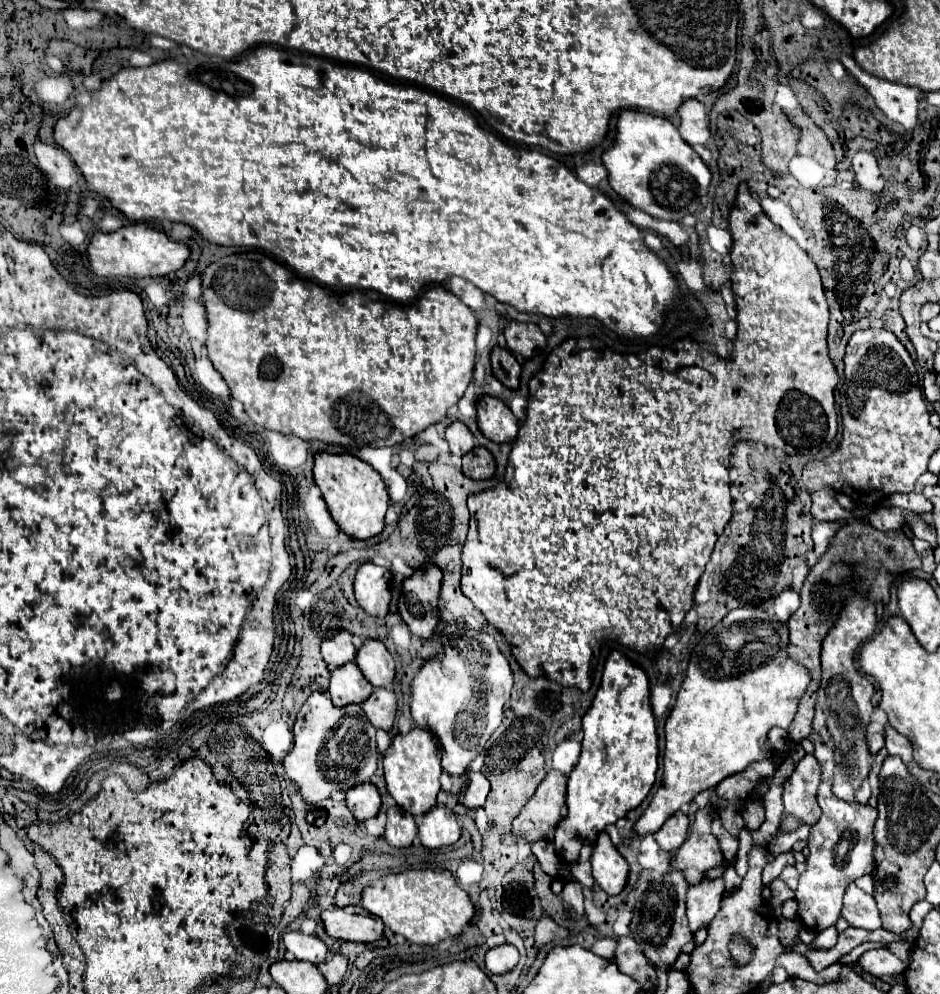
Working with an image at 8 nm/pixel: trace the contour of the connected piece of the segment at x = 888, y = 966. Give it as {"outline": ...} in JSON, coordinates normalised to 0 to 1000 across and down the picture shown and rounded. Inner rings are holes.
{"outline":[[[928,954],[915,962],[915,972],[930,982],[955,982],[964,976],[964,970],[945,954]]]}

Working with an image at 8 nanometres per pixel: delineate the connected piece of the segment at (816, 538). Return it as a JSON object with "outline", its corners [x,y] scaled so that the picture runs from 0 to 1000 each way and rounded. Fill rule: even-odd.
{"outline":[[[866,521],[864,542],[868,559],[874,559],[874,555],[877,555],[879,549],[883,547],[883,539],[887,539],[887,535],[891,535],[894,529],[896,529],[896,525],[874,525],[874,523],[868,523],[868,521]]]}

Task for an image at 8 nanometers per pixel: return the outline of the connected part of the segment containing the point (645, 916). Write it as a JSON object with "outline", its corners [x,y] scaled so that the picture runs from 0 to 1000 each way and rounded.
{"outline":[[[711,875],[700,887],[691,887],[687,895],[683,897],[683,901],[677,905],[670,936],[672,936],[672,944],[687,958],[694,970],[709,968],[713,972],[721,964],[723,954],[738,944],[732,934],[732,924],[730,924],[732,893],[734,889],[730,887],[723,875]]]}

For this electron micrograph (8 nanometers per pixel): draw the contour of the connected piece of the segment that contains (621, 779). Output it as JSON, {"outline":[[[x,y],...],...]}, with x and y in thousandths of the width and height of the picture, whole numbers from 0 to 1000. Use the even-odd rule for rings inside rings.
{"outline":[[[651,656],[643,670],[638,694],[621,720],[621,744],[617,767],[604,781],[604,823],[602,835],[591,835],[589,851],[598,857],[598,867],[615,865],[619,845],[632,849],[647,829],[664,823],[689,801],[700,775],[700,740],[691,710],[689,682],[664,658]]]}

